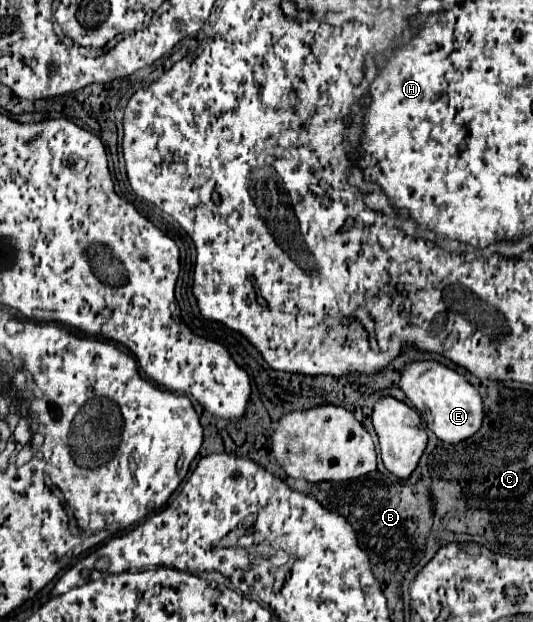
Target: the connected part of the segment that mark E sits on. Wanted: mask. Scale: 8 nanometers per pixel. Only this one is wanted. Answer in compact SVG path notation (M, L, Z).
M426 360L408 364L400 378L400 390L420 412L422 420L436 434L436 438L446 444L458 444L466 438L472 438L482 428L484 404L478 390L456 370L450 370L440 362Z

